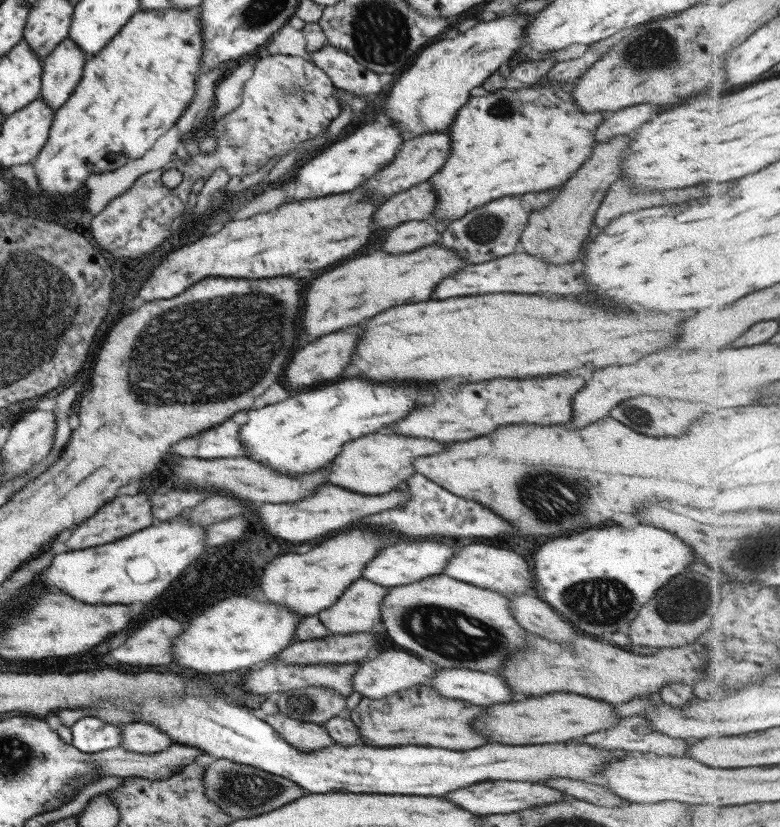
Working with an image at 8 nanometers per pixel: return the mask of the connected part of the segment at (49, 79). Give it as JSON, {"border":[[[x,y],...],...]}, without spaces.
{"border":[[[68,37],[43,59],[40,95],[52,110],[58,110],[70,98],[82,78],[86,60],[80,46]]]}

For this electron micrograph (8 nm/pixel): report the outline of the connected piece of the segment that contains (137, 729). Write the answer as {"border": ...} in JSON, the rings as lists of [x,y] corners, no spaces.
{"border":[[[135,721],[121,727],[120,737],[120,747],[142,755],[161,753],[174,743],[168,734],[158,731],[151,725]]]}

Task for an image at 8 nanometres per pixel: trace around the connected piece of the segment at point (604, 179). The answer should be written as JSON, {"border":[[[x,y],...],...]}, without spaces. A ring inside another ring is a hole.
{"border":[[[628,136],[612,138],[610,142],[596,144],[592,148],[590,158],[577,169],[569,180],[564,182],[548,205],[538,211],[529,213],[528,224],[522,232],[519,249],[530,256],[544,260],[546,264],[564,264],[576,260],[580,254],[580,246],[590,234],[594,225],[594,214],[602,203],[608,187],[619,180],[618,164],[622,158],[622,150],[628,146]]]}

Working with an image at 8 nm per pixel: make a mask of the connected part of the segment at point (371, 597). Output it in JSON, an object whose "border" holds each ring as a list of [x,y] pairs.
{"border":[[[362,578],[352,582],[348,590],[332,606],[320,611],[320,622],[332,634],[376,632],[382,627],[380,603],[390,587]]]}

